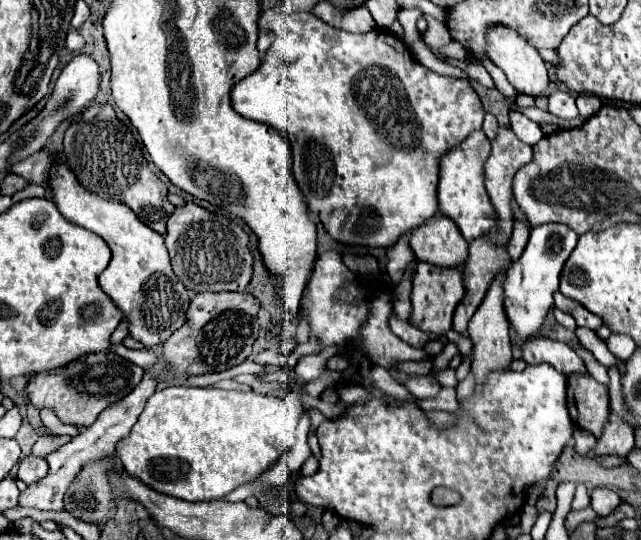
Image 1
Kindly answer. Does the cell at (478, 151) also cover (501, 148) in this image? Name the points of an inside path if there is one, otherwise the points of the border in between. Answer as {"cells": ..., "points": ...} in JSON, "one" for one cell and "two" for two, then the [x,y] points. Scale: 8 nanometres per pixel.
{"cells":"two","points":[[494,230],[497,225],[497,213],[496,210],[493,210],[492,200],[486,191],[484,169],[484,165],[491,153],[491,142]]}

